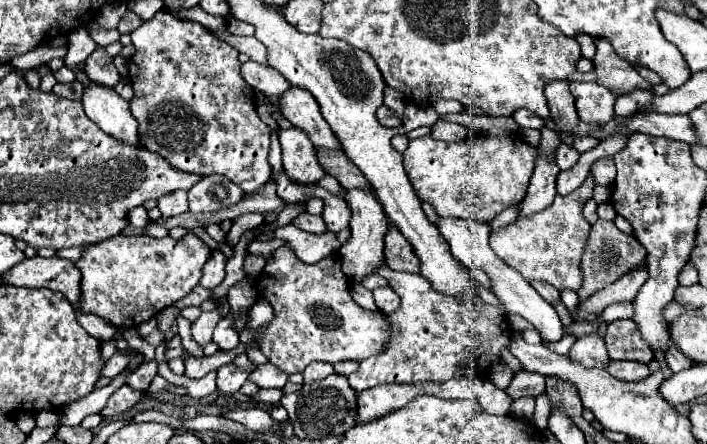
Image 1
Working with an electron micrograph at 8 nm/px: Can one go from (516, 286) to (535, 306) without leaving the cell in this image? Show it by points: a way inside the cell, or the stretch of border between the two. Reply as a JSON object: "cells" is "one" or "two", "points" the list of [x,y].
{"cells":"one","points":[[524,297]]}

